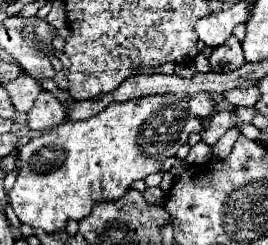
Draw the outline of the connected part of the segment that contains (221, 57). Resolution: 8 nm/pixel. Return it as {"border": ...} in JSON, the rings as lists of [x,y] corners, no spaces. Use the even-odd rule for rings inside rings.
{"border":[[[230,37],[224,45],[216,47],[210,55],[210,65],[212,65],[212,71],[216,71],[216,73],[234,71],[234,69],[242,67],[244,63],[246,63],[246,59],[242,55],[242,45],[236,37]]]}

